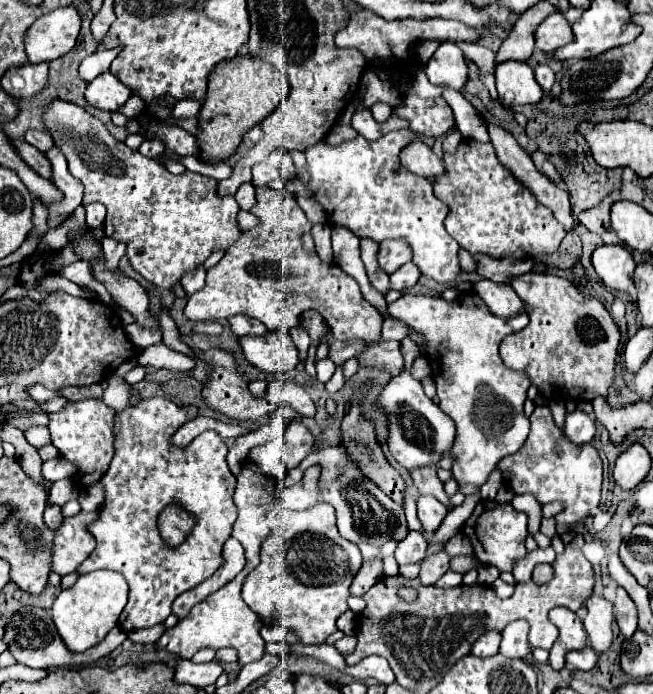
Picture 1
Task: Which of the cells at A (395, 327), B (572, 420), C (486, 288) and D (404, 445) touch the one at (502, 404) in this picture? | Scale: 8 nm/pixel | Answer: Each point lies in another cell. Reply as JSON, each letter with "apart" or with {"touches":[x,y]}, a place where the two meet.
{"A":{"touches":[402,321]},"B":"apart","C":{"touches":[490,310]},"D":{"touches":[454,426]}}

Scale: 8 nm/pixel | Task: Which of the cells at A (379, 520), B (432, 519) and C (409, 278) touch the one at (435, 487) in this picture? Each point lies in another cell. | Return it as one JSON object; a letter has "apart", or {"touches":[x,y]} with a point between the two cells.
{"A":"apart","B":{"touches":[437,499]},"C":"apart"}

